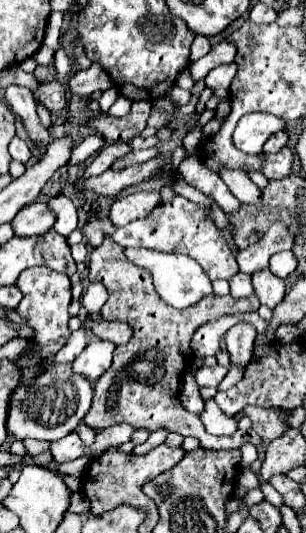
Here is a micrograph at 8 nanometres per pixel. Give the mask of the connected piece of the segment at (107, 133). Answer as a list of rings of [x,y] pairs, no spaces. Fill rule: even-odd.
[[[136,100],[132,102],[132,110],[126,116],[114,118],[110,114],[100,114],[96,118],[90,118],[86,126],[98,130],[98,134],[108,142],[130,142],[146,128],[150,110],[152,104],[148,100]]]

